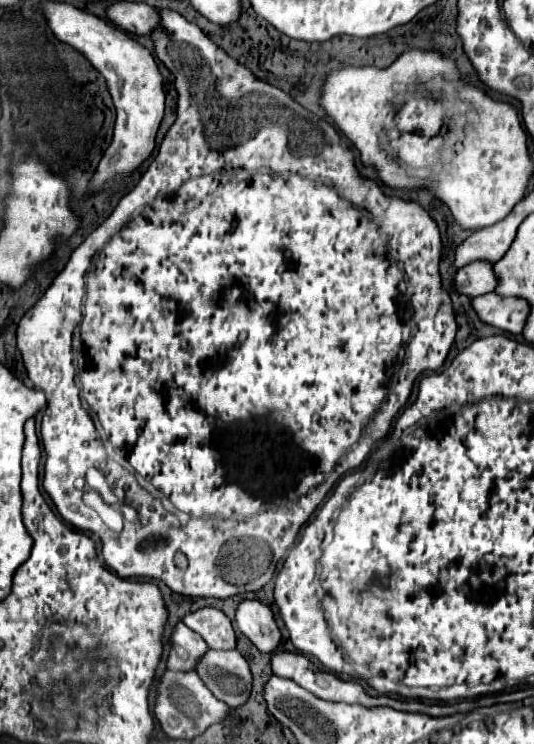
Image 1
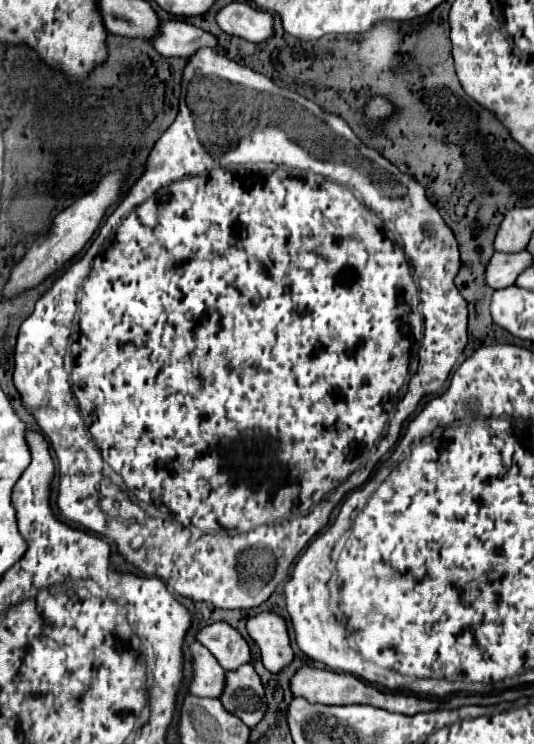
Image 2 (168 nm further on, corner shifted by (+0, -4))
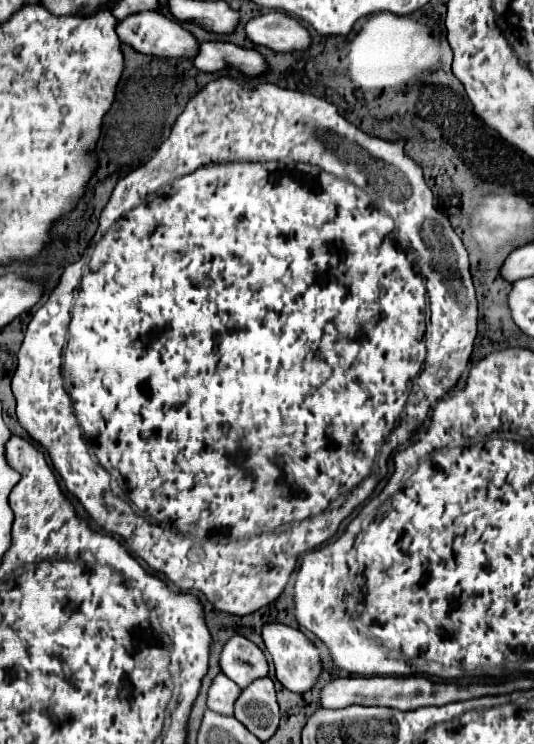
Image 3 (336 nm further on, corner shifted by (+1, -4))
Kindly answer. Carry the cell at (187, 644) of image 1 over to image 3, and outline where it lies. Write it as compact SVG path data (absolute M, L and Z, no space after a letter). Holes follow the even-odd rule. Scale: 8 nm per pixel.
M218 673L208 689L208 709L222 715L232 715L238 695L240 687L236 687L236 683L232 683L224 673Z

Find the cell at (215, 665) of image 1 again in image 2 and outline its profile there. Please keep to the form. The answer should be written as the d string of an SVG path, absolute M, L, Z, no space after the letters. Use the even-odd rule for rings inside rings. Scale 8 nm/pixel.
M245 665L237 671L227 673L221 703L225 705L227 711L241 717L247 727L255 727L265 717L267 711L265 689L253 665Z

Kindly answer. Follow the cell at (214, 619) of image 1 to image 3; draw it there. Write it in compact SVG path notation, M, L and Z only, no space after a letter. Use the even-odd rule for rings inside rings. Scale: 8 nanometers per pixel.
M234 635L226 641L220 653L220 669L238 687L246 687L258 677L268 675L264 653L246 637Z

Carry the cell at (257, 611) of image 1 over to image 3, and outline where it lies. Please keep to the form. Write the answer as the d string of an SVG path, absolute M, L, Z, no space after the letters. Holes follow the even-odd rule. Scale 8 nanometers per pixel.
M264 623L262 641L264 641L268 653L272 655L272 661L274 661L274 667L276 667L276 679L286 689L290 689L294 693L304 693L316 683L320 669L322 669L320 653L298 629L282 625L282 623Z

